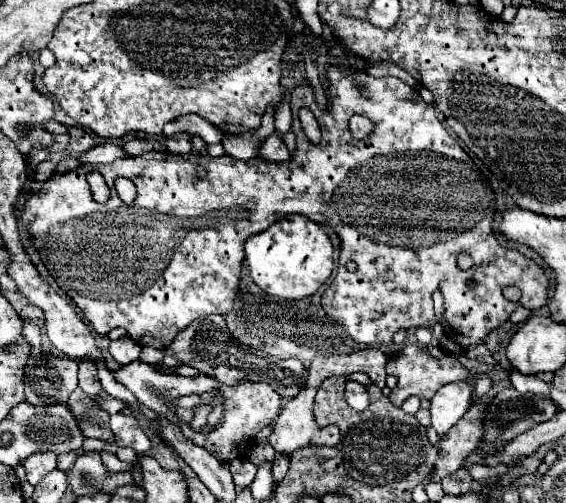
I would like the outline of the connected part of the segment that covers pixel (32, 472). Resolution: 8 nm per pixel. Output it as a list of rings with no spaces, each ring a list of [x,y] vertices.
[[[33,453],[31,457],[25,459],[23,467],[27,471],[27,481],[31,485],[37,485],[43,479],[43,475],[47,475],[49,471],[57,467],[57,455],[55,453]]]

